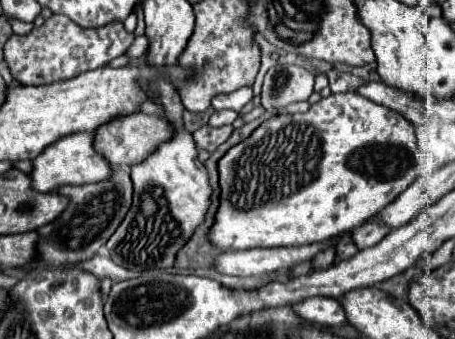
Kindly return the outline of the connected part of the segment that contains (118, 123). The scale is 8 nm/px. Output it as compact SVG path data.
M136 112L136 114L124 114L120 118L114 118L98 126L98 130L94 130L94 148L112 166L132 166L142 162L158 144L162 144L170 136L172 136L172 128L168 122L164 122L164 118Z

